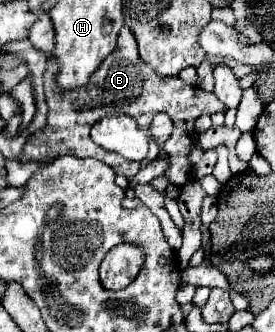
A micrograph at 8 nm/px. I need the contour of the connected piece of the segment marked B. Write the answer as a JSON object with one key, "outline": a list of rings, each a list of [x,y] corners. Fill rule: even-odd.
{"outline":[[[128,27],[120,29],[116,51],[102,61],[100,69],[90,77],[90,83],[86,87],[74,89],[74,91],[60,91],[54,85],[56,71],[58,71],[58,65],[48,55],[48,65],[44,71],[44,95],[46,95],[46,103],[48,103],[46,127],[42,127],[42,131],[40,131],[42,135],[38,141],[34,141],[34,135],[30,135],[30,141],[26,141],[26,147],[22,149],[22,155],[18,159],[20,163],[28,163],[28,161],[46,163],[60,155],[94,157],[98,161],[108,163],[118,175],[124,175],[130,179],[138,169],[136,163],[126,161],[118,153],[104,151],[100,145],[92,143],[90,129],[102,115],[122,111],[122,113],[128,113],[130,117],[134,117],[138,127],[142,127],[142,131],[146,131],[152,121],[152,115],[164,111],[174,121],[174,131],[172,131],[170,139],[166,141],[166,145],[162,147],[162,151],[168,157],[168,169],[164,175],[168,177],[170,183],[182,187],[194,175],[194,169],[190,165],[190,149],[198,137],[194,121],[204,111],[210,111],[210,115],[214,115],[218,111],[226,111],[226,107],[216,99],[214,93],[208,93],[196,85],[186,85],[178,77],[160,77],[148,63],[142,63],[142,59],[138,55],[138,45],[136,45],[134,33],[130,33]],[[52,125],[56,125],[54,135],[52,135]]]}

